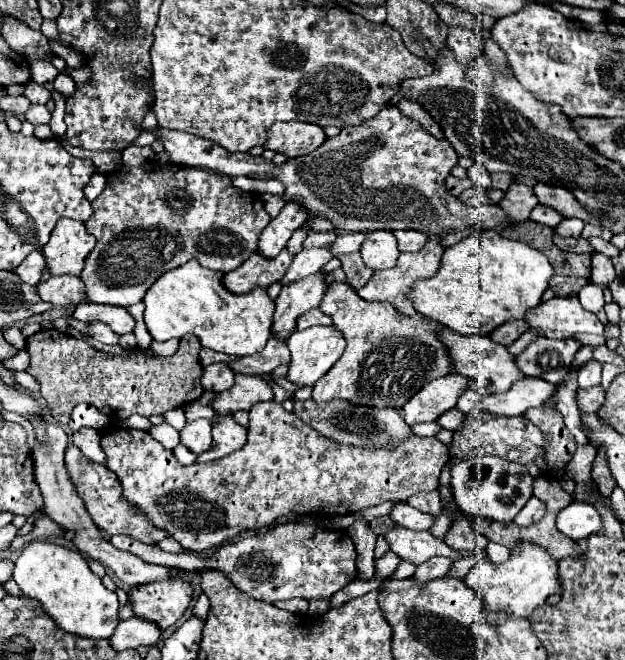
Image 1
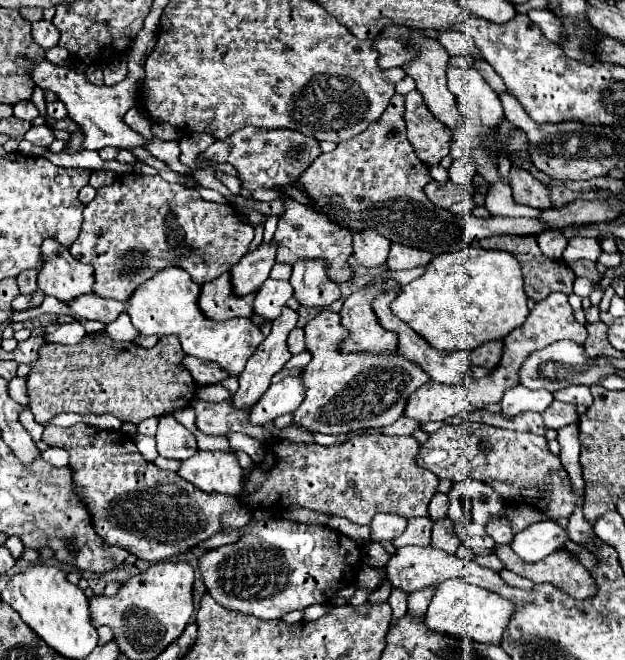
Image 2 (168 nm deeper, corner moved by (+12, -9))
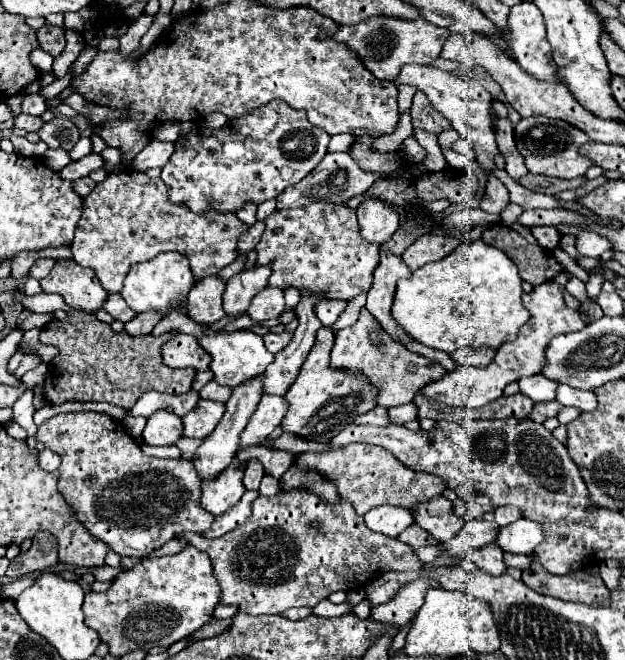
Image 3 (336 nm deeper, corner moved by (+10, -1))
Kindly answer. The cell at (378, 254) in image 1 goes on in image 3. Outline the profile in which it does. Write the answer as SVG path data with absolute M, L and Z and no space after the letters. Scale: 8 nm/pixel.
M364 195L356 209L356 215L360 223L360 233L370 243L386 243L392 233L400 227L396 209L372 195Z

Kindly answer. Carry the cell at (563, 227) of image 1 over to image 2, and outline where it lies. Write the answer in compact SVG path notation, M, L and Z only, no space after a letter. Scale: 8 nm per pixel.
M542 231L538 235L538 245L540 245L542 253L548 255L550 259L556 259L556 261L562 259L566 243L568 243L568 239L564 237L562 231Z

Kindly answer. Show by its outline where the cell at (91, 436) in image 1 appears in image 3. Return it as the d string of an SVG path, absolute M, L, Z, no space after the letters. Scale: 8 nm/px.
M44 449L40 455L38 455L38 467L40 469L58 469L60 467L60 457L56 453L52 453L50 449Z

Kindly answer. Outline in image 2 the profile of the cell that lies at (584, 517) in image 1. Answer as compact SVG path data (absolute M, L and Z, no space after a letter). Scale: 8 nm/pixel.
M540 521L524 529L522 533L516 533L516 539L512 541L512 549L516 555L524 561L540 561L552 551L560 549L568 541L566 527L560 527L556 521Z

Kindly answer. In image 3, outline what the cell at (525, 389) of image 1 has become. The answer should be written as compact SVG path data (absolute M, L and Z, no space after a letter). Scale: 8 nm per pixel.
M532 375L532 377L524 377L518 381L520 383L520 391L524 395L528 395L532 401L551 401L556 398L556 389L558 383L550 381L544 375Z

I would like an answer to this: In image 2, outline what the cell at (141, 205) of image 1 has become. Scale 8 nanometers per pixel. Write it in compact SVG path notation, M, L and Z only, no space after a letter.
M132 173L118 177L112 185L100 187L98 195L84 207L82 231L76 243L72 243L70 253L78 261L94 267L94 295L126 303L126 299L130 299L144 281L172 265L188 271L192 281L198 285L214 281L238 263L238 259L248 251L252 239L254 227L250 223L242 223L234 205L204 201L196 191L178 183L168 183L160 175Z

